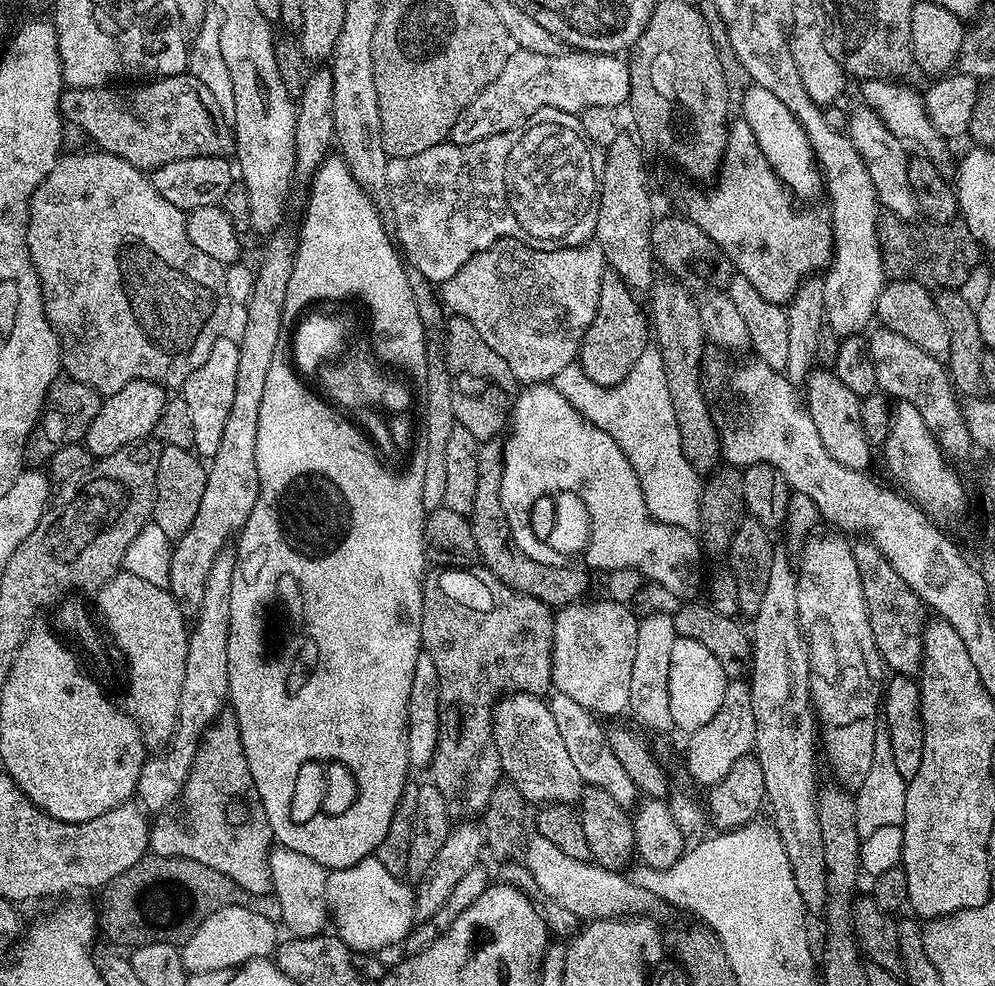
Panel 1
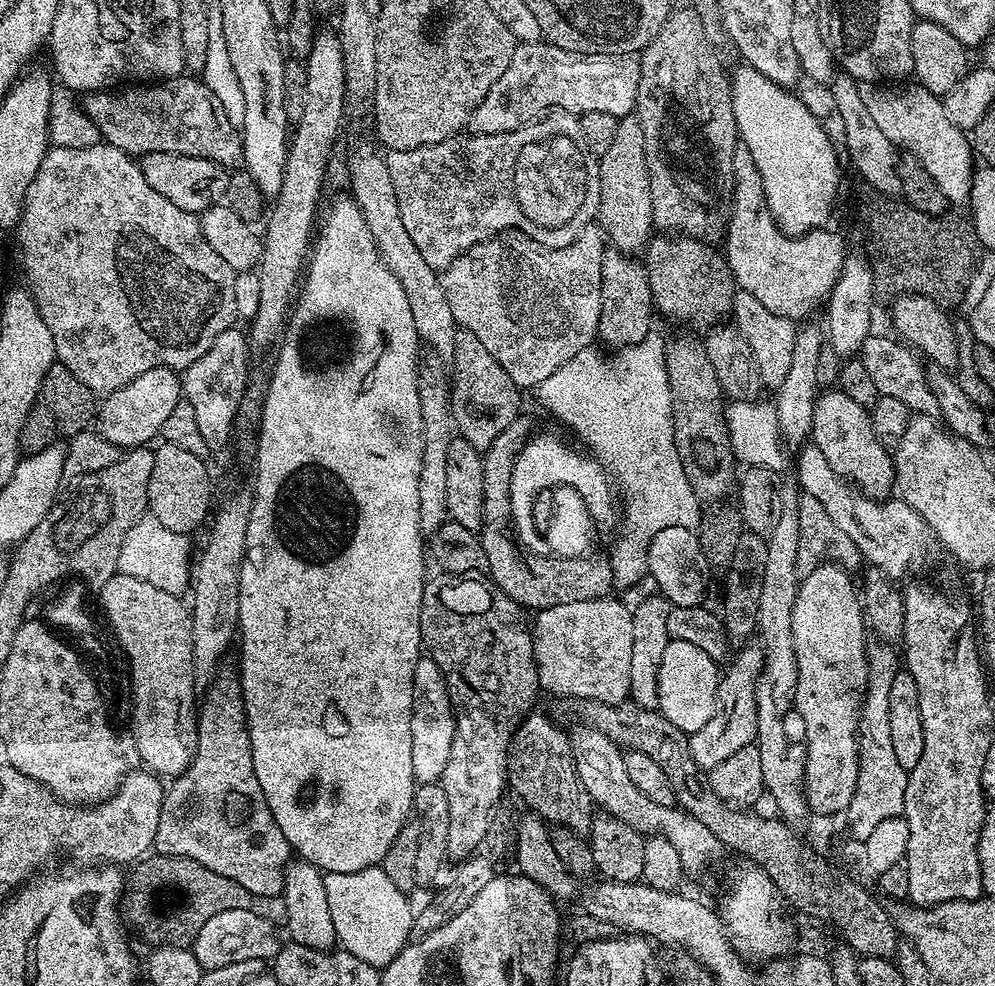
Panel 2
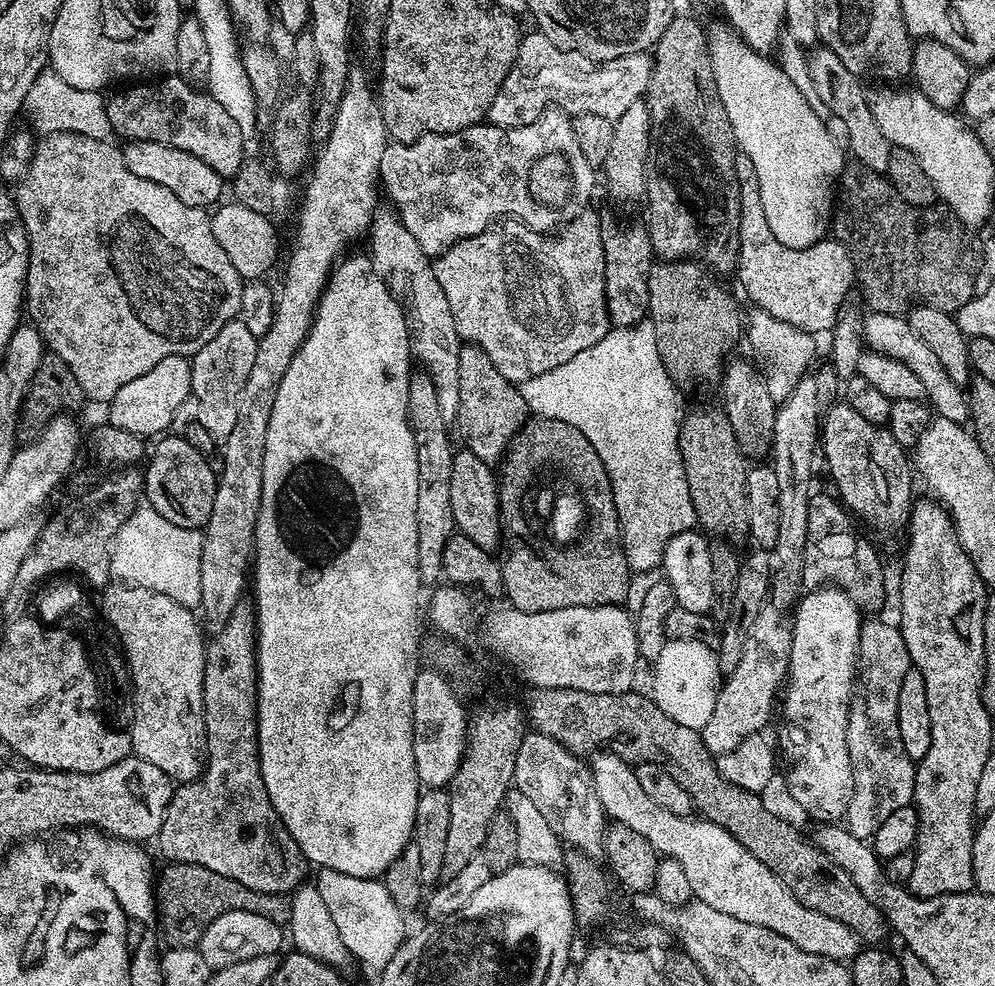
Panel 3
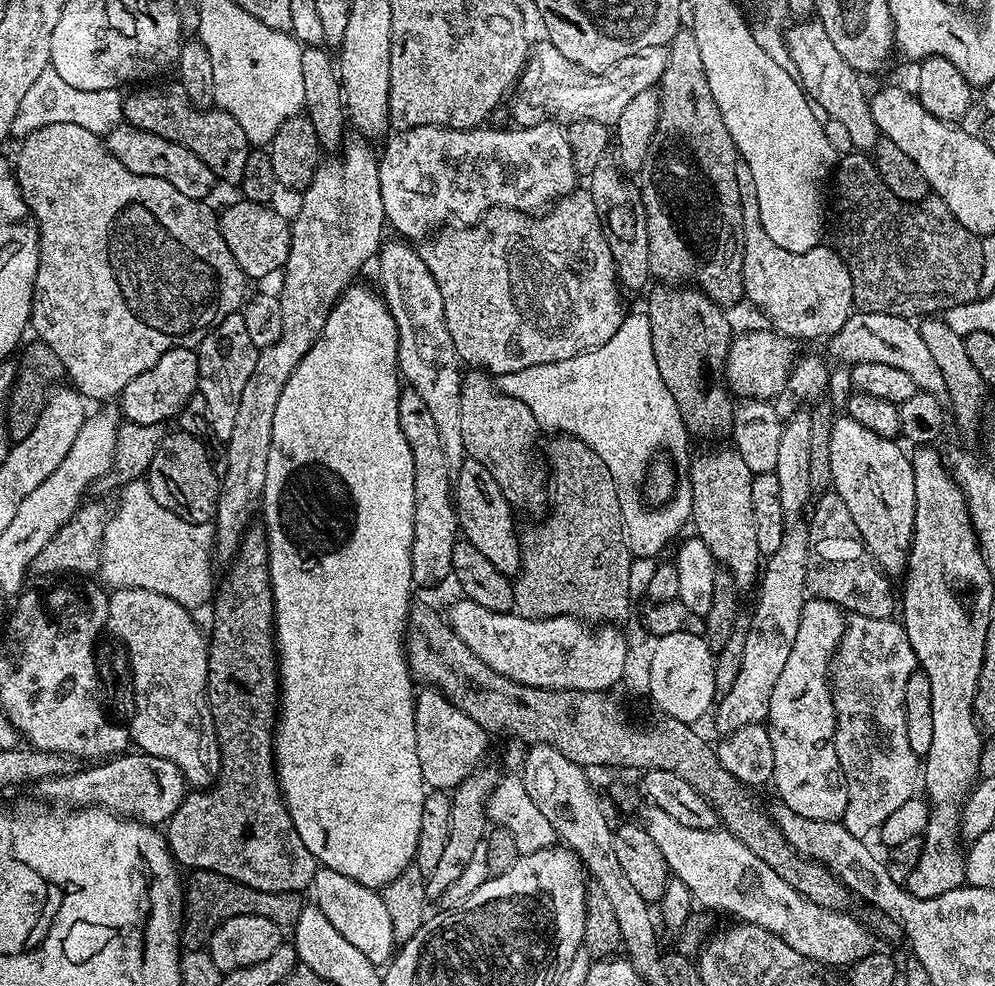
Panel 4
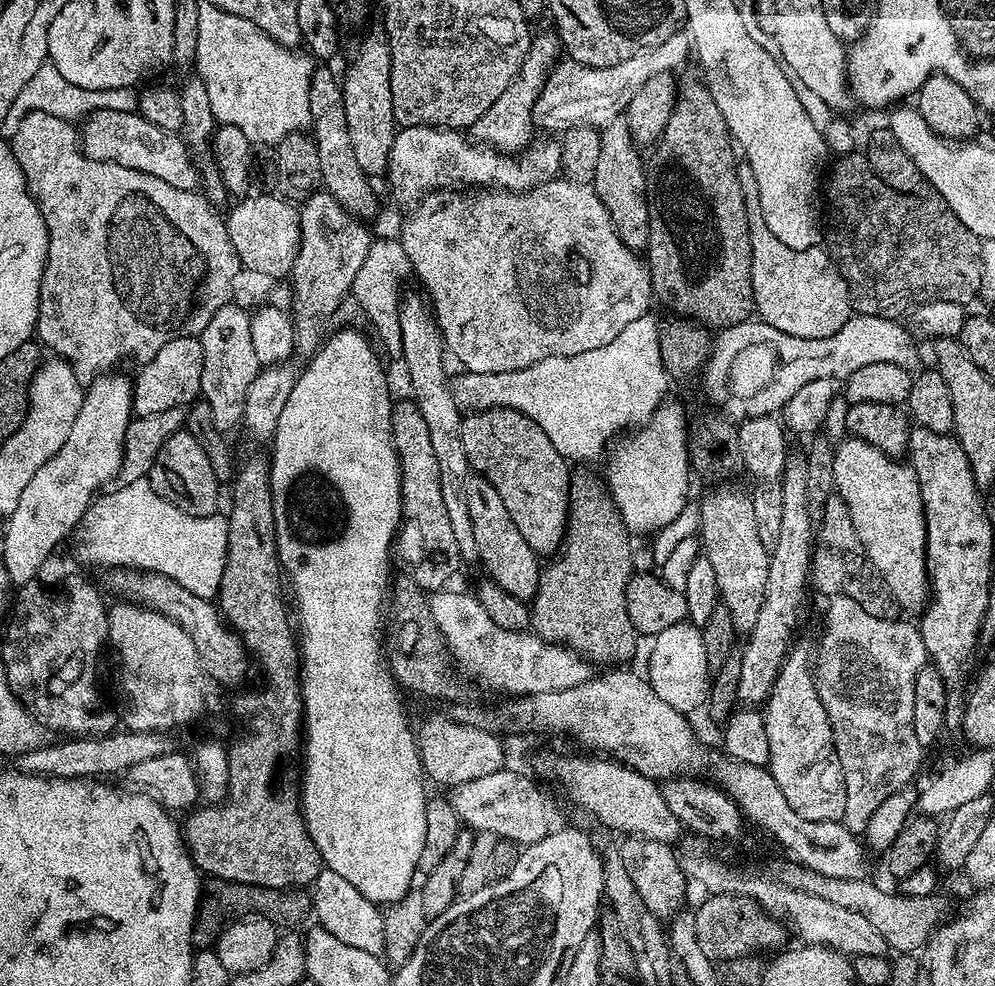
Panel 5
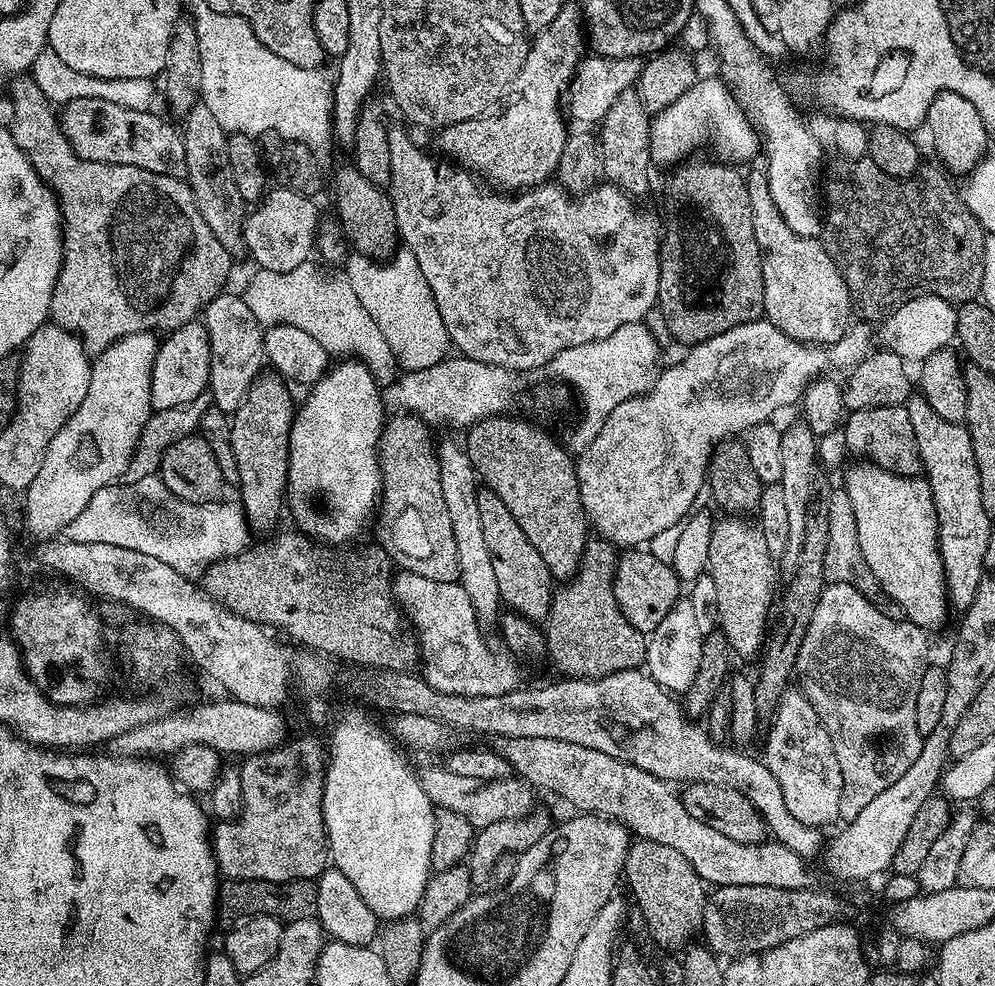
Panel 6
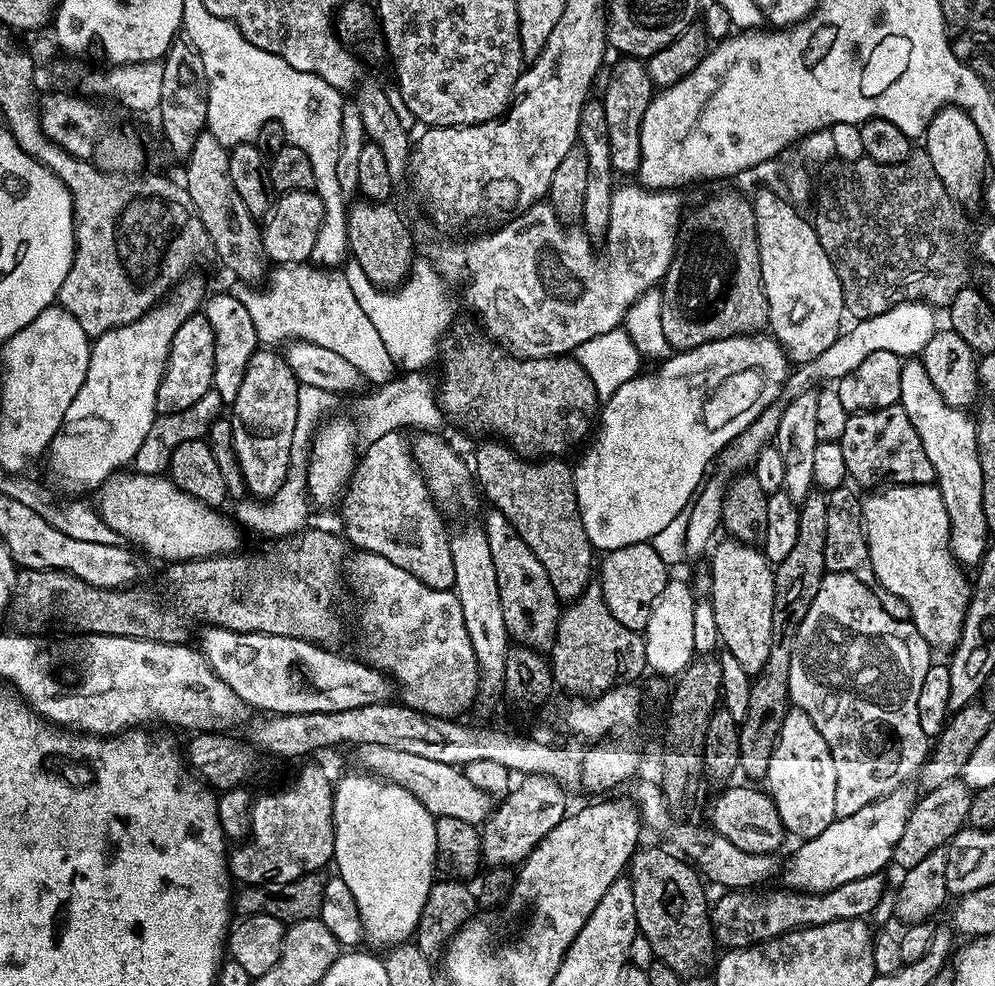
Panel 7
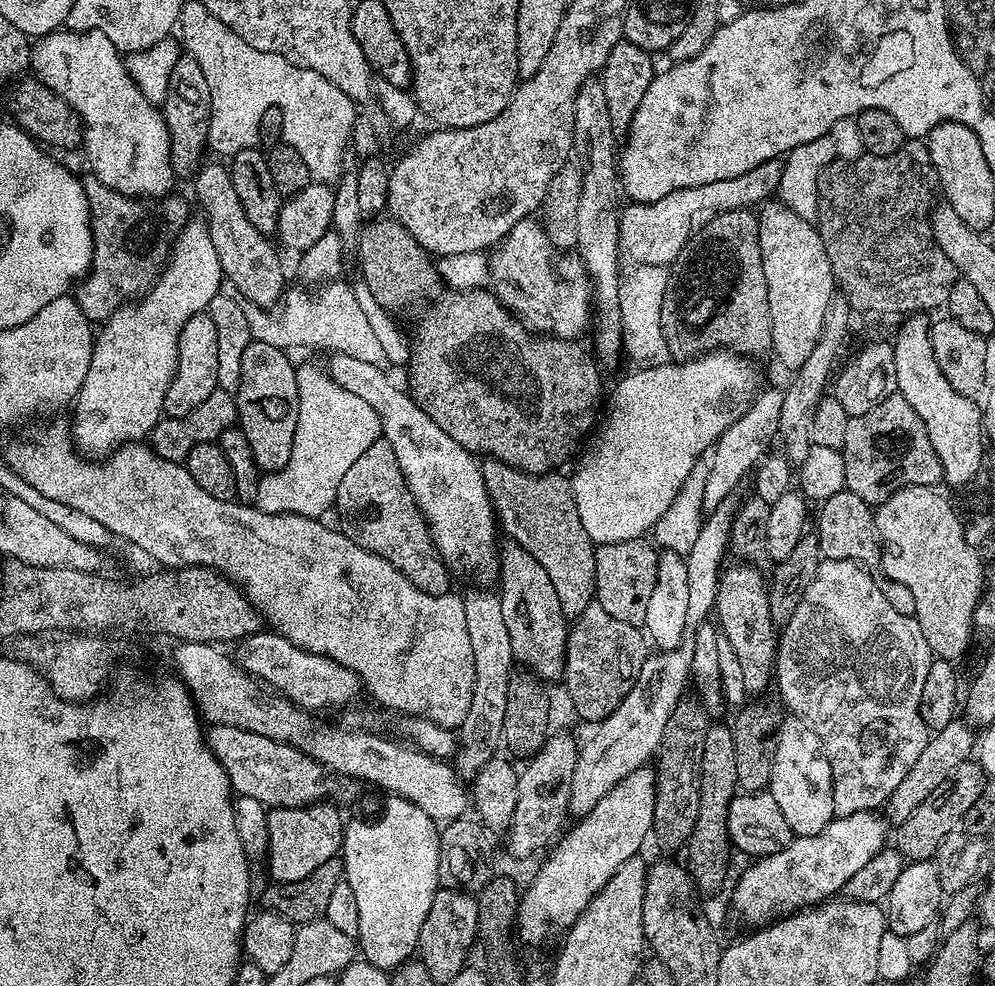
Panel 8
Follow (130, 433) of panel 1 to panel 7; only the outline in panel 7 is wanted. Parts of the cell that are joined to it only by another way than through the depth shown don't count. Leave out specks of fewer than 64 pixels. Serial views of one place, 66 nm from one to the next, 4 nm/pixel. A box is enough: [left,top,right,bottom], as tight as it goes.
[157,311,214,415]

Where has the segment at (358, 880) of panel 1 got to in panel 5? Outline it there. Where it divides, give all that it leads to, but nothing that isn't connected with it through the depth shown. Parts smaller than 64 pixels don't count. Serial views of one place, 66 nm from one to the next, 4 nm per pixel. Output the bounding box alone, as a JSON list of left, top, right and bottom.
[310,867,384,956]

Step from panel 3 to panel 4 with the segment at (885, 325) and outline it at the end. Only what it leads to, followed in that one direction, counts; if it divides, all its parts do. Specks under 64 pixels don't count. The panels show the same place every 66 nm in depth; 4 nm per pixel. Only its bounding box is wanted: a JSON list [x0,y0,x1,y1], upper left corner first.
[830,311,947,398]

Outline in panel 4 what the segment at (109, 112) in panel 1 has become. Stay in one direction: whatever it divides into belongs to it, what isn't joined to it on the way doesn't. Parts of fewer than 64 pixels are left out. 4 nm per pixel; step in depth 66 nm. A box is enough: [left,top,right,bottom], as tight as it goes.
[123,82,250,185]

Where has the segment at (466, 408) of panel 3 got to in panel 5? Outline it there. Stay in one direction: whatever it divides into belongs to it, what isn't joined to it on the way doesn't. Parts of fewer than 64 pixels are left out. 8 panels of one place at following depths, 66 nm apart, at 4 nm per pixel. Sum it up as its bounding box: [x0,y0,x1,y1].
[462,408,570,557]

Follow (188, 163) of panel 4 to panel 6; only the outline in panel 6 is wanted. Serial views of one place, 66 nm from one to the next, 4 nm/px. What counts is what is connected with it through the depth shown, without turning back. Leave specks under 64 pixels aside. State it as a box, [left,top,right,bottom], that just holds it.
[58,98,186,177]

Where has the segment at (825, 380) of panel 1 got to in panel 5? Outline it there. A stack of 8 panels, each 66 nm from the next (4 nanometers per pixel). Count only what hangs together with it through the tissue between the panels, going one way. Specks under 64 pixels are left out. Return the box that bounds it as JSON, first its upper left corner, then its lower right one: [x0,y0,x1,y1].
[834,438,930,613]

